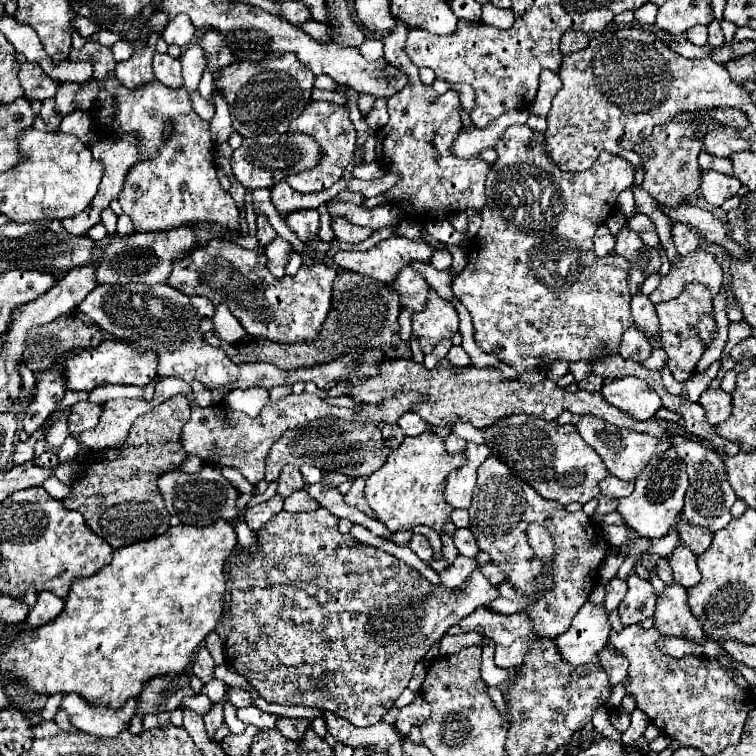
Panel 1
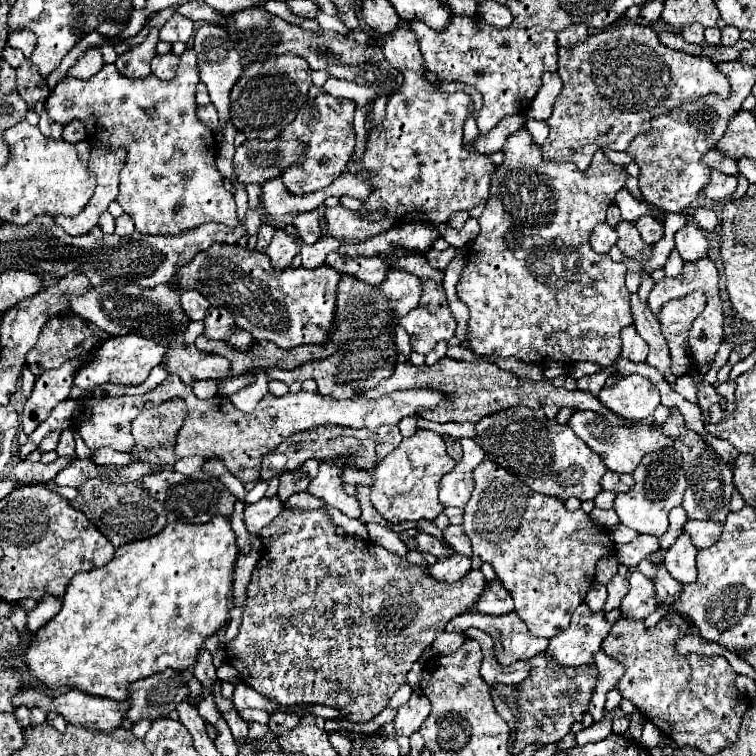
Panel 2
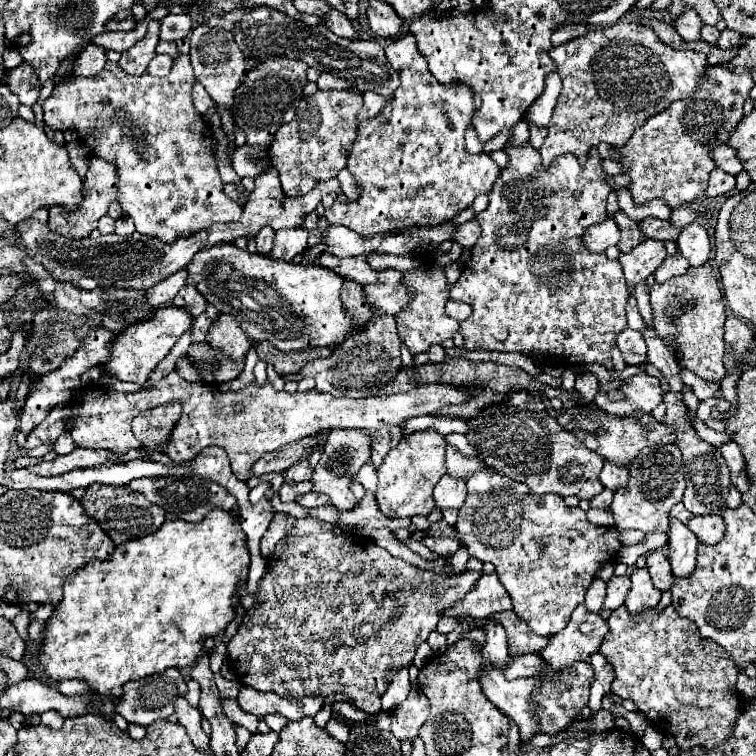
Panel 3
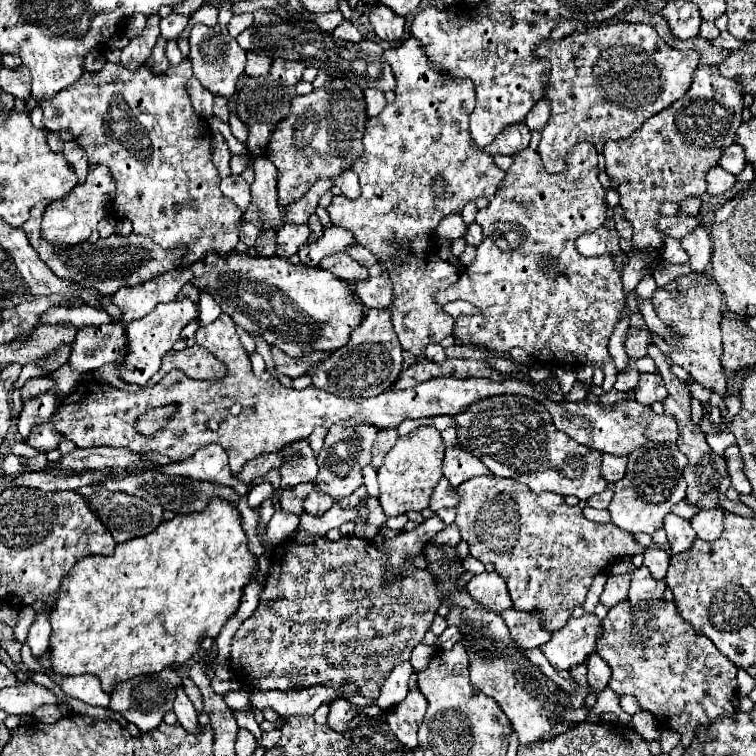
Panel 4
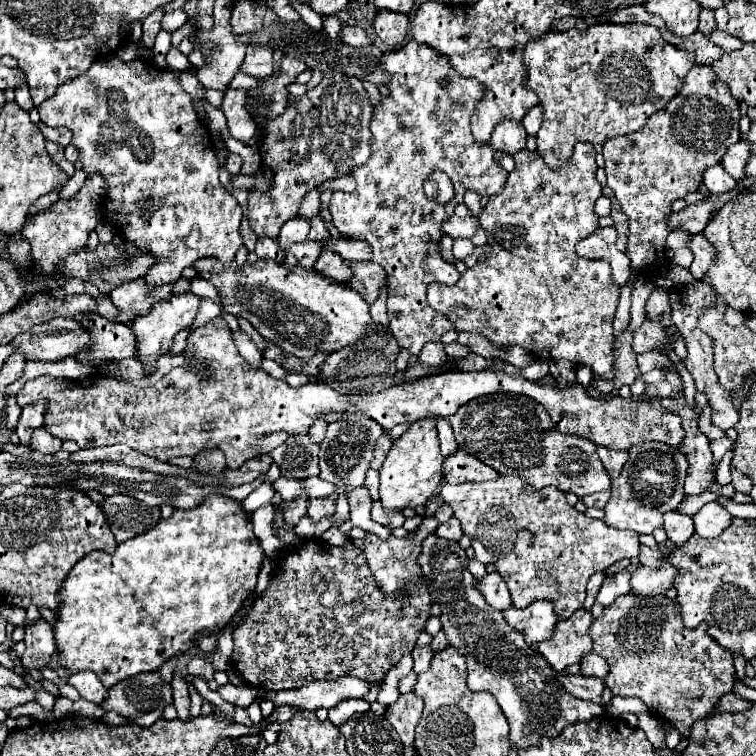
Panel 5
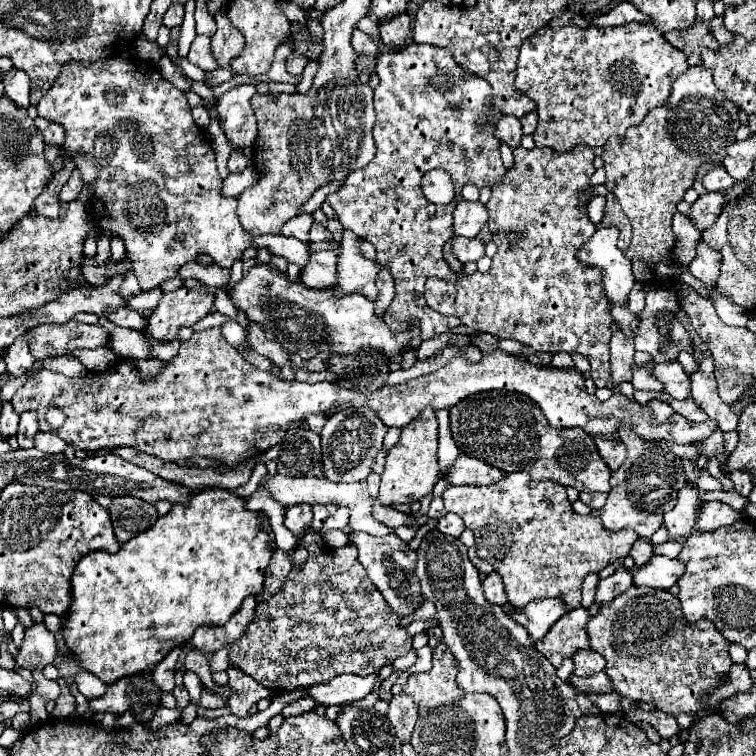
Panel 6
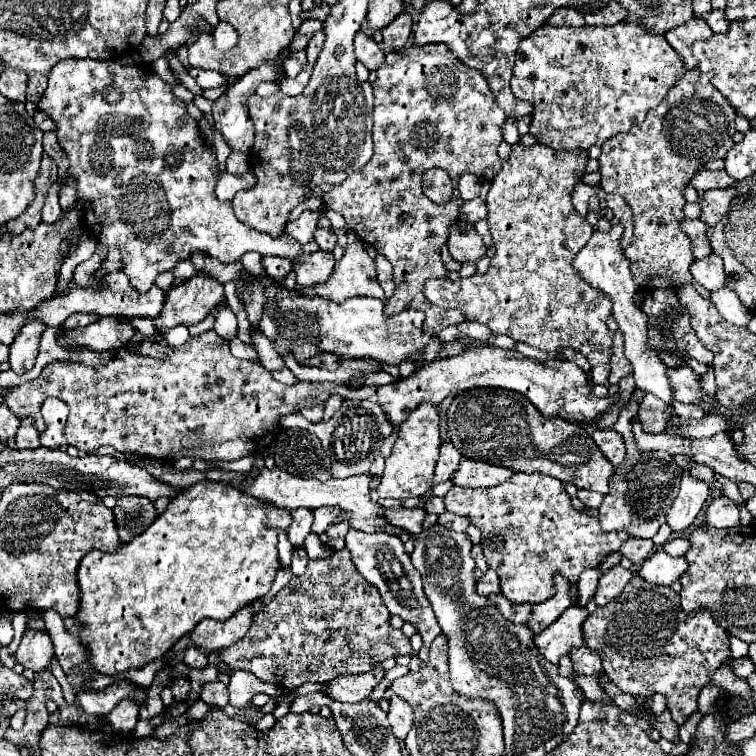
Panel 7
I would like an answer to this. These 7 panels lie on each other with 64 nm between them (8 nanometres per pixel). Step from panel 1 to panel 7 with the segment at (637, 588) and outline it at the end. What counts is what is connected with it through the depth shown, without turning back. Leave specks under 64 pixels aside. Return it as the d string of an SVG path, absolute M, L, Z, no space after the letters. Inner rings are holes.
M656 550L640 568L640 576L650 584L672 586L684 572L688 570L688 562L684 556L670 556L664 550Z

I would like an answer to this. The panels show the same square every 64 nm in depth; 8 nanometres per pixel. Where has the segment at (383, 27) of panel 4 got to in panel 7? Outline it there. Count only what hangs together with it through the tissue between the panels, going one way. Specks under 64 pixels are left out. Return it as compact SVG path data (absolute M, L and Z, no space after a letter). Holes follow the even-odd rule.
M400 12L394 22L390 22L384 30L382 30L382 36L384 36L384 44L392 50L402 50L408 36L412 32L412 16L408 12Z

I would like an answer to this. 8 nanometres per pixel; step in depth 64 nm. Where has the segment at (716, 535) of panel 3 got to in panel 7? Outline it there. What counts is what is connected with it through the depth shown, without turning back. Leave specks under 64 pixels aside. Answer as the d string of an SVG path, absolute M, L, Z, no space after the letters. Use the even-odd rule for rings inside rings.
M728 496L714 498L706 508L706 522L714 528L732 528L738 526L738 506Z

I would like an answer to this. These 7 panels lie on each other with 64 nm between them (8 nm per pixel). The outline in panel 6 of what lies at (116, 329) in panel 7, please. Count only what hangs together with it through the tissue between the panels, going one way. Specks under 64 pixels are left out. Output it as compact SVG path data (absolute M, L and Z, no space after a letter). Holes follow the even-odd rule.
M70 320L62 326L60 324L40 324L30 332L30 350L38 360L50 356L52 352L66 354L66 352L72 352L76 348L100 348L100 346L108 346L108 344L110 344L110 334L108 334L106 328L80 324L80 322L74 322L74 320Z

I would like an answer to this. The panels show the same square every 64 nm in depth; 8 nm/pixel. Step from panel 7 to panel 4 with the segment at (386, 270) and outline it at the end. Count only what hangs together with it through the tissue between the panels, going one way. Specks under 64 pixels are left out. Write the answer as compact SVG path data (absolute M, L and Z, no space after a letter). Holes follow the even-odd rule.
M370 308L366 312L366 322L362 322L362 328L358 326L352 340L308 374L317 388L330 390L338 396L376 396L394 386L400 368L402 346L394 334L394 328L390 326L390 312L386 308Z

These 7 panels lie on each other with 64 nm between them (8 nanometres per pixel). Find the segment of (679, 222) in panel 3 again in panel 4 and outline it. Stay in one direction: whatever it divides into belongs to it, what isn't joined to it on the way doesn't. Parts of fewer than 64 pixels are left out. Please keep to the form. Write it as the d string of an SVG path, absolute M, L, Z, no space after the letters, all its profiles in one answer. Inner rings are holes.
M686 198L680 202L680 212L682 214L696 214L700 210L702 198Z

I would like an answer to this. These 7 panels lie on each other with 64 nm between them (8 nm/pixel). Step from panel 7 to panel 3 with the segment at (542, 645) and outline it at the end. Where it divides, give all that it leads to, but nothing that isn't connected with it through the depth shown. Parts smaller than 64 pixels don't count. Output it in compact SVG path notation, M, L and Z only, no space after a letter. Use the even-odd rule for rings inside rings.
M574 610L574 614L576 620L570 620L562 632L550 636L548 644L540 650L542 658L554 670L562 670L580 660L590 662L590 656L598 652L600 642L608 630L606 620L594 612L590 614L588 610Z

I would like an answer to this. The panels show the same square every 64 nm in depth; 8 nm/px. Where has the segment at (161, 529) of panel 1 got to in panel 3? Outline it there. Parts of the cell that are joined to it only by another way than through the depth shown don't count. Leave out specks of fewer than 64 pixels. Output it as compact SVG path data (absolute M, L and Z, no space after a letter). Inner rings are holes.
M168 402L132 420L132 432L142 442L146 452L162 450L170 430L174 428L174 422L180 418L180 412L182 412L180 402ZM92 484L86 488L86 494L80 498L82 506L90 516L102 526L102 530L112 538L114 544L124 544L134 538L148 536L156 532L164 524L164 510L156 504L146 502L142 494L130 492L122 486L104 486L104 484Z

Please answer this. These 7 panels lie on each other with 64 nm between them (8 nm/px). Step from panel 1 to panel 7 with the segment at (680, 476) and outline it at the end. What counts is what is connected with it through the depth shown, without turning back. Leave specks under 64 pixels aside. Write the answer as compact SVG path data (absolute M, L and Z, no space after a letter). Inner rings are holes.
M626 406L620 410L618 422L612 426L618 434L622 434L626 442L626 458L622 466L626 466L626 474L616 472L610 480L610 492L604 496L602 506L598 508L598 520L602 530L626 532L634 538L652 538L658 528L666 522L666 512L670 510L678 488L680 488L680 466L666 452L640 452L634 446L634 436L630 430L630 418L626 414Z

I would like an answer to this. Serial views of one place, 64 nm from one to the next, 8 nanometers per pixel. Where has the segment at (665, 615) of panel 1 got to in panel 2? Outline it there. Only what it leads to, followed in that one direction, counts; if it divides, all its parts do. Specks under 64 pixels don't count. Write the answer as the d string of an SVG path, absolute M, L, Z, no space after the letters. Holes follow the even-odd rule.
M652 562L654 570L656 570L656 578L654 578L654 588L658 594L658 602L674 602L682 590L682 584L678 584L674 578L670 578L664 562Z

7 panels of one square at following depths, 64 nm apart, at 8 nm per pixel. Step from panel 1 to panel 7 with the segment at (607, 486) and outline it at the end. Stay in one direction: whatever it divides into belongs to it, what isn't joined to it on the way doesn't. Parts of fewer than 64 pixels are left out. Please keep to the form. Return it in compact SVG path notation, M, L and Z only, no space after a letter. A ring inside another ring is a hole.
M608 428L608 430L592 430L592 440L600 448L600 452L612 462L612 466L622 464L626 450L624 450L624 440L616 430L612 430L612 428Z

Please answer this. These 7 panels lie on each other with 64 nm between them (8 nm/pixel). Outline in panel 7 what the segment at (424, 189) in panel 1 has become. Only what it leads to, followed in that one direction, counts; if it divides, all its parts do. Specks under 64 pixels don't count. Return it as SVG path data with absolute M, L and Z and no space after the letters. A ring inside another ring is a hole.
M426 44L426 46L410 46L402 52L386 54L386 62L378 68L378 80L374 86L374 154L366 166L356 170L350 178L346 178L338 188L326 194L324 202L330 210L338 212L348 228L366 244L376 248L378 254L388 258L394 268L394 296L386 302L386 316L400 314L402 310L416 308L426 312L426 330L438 334L442 328L450 324L460 324L465 319L460 310L444 310L430 304L424 296L424 282L428 278L444 278L446 268L440 260L440 248L446 244L448 226L458 218L462 208L462 198L454 188L454 196L448 204L436 204L420 188L422 174L428 168L442 168L448 172L452 184L456 186L460 174L472 172L480 178L490 180L502 166L500 156L496 154L502 138L502 124L506 122L506 114L500 108L488 88L486 78L460 62L448 46L444 44Z

